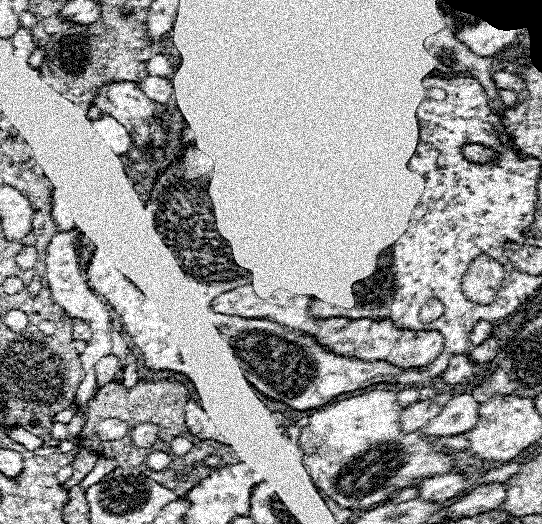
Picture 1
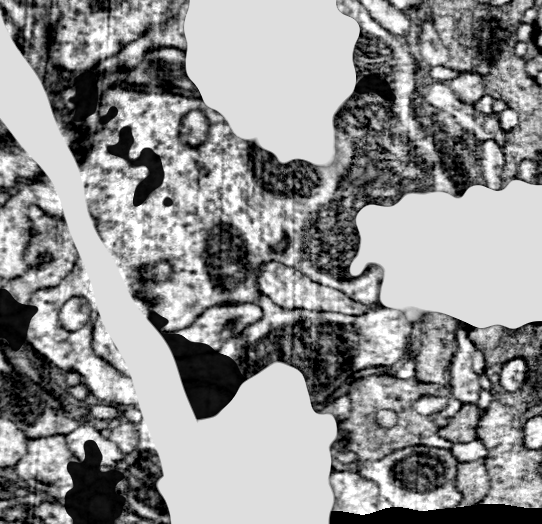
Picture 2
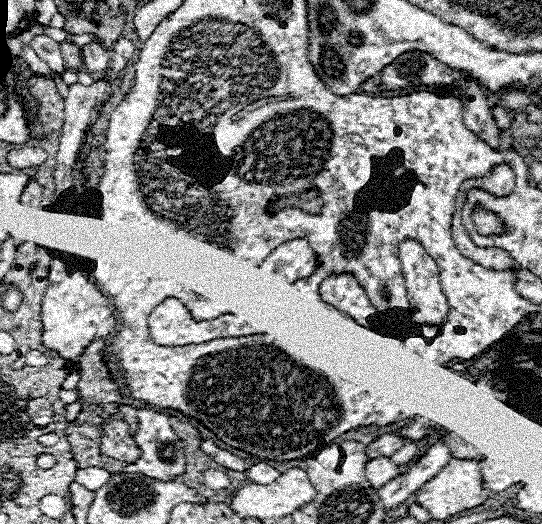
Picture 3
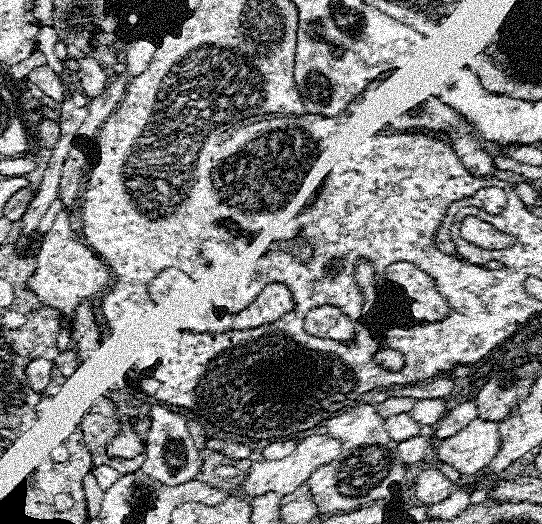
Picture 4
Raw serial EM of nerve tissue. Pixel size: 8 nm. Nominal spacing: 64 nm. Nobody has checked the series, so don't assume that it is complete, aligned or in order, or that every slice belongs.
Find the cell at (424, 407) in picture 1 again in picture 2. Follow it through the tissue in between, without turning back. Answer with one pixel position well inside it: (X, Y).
(124, 436)

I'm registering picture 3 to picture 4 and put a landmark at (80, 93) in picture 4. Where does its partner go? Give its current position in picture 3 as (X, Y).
(85, 67)

